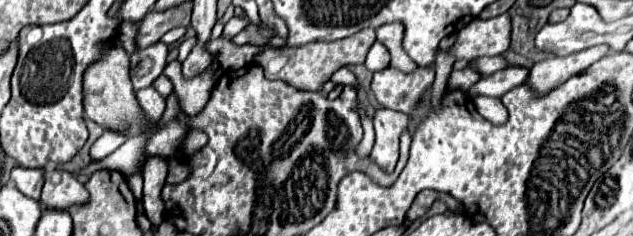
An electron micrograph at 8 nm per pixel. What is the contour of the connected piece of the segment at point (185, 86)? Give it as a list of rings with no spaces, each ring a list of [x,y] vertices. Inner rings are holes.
[[[172,61],[166,69],[164,75],[168,75],[168,79],[174,79],[174,93],[178,97],[178,105],[180,105],[180,113],[184,115],[198,115],[204,105],[210,99],[210,93],[214,89],[214,67],[210,67],[206,73],[186,79],[182,75],[180,63]]]

